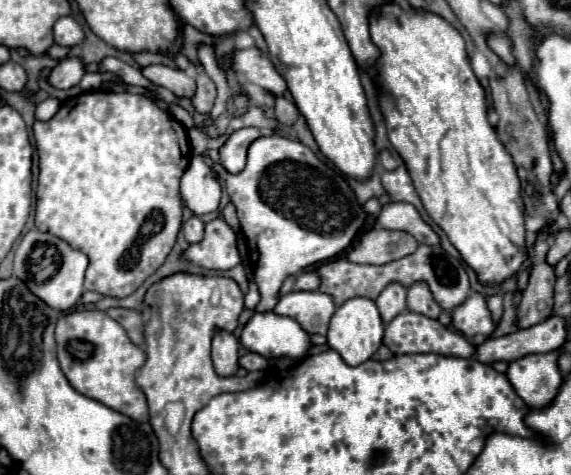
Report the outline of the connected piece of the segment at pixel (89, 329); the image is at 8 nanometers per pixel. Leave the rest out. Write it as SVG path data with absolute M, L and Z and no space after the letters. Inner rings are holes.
M80 310L62 316L56 324L56 352L60 368L76 392L98 400L136 422L148 420L146 398L134 384L136 370L144 364L146 354L128 340L124 328L106 316L106 312Z

